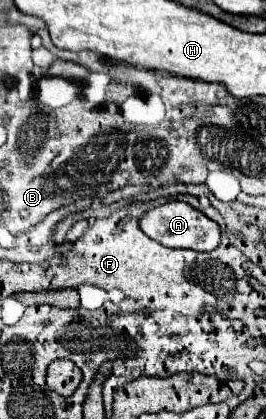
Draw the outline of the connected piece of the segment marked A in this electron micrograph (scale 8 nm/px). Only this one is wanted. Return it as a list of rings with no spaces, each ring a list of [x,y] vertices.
[[[177,200],[149,210],[141,218],[141,230],[149,238],[157,240],[159,244],[163,244],[167,248],[189,248],[195,252],[211,252],[221,244],[221,226],[217,222],[213,222],[211,218],[207,218],[197,208],[193,208],[185,202],[177,202]]]

